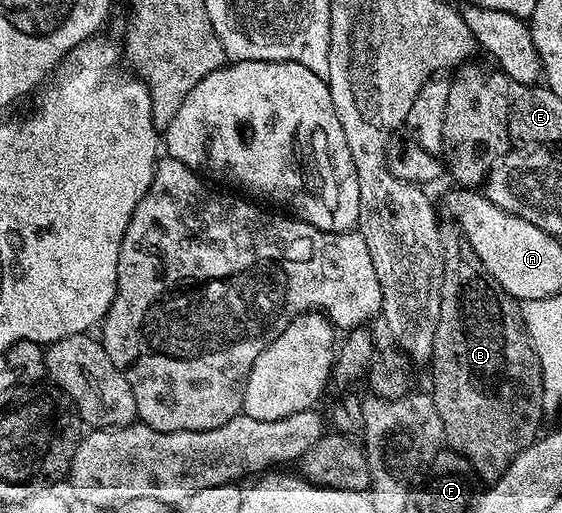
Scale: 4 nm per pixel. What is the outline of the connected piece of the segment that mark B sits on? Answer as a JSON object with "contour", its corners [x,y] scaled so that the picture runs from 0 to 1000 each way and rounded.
{"contour":[[[835,476],[820,478],[799,481],[794,499],[786,583],[783,585],[783,624],[779,626],[779,639],[772,657],[772,694],[769,700],[769,715],[772,713],[772,760],[769,758],[769,774],[776,788],[776,803],[783,803],[786,850],[792,867],[815,885],[824,885],[836,899],[840,912],[852,932],[858,934],[859,942],[877,943],[900,926],[900,916],[918,897],[918,889],[925,889],[925,881],[932,881],[932,873],[940,873],[959,852],[961,840],[966,836],[966,832],[963,834],[964,807],[968,809],[972,799],[972,789],[968,788],[972,752],[964,745],[964,706],[957,700],[957,688],[950,684],[950,673],[936,645],[936,634],[929,622],[929,598],[922,583],[913,581],[881,546],[875,530],[868,530],[868,522],[861,522],[854,499],[847,499],[847,491]]]}

